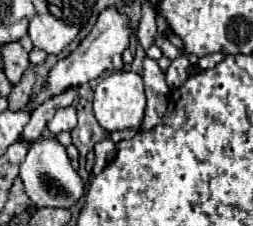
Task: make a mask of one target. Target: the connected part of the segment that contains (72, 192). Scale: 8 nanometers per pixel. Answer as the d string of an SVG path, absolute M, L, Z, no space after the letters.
M39 139L29 149L25 161L21 163L19 173L27 195L37 207L71 207L83 195L85 183L71 167L71 161L65 153L65 147L59 145L55 139Z

